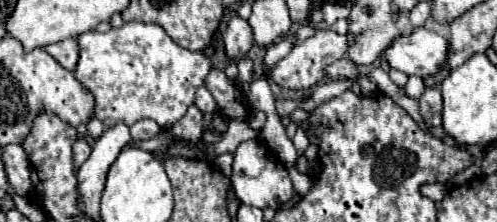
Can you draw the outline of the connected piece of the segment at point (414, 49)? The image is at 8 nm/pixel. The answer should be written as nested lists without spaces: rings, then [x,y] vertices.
[[[415,27],[413,31],[409,33],[403,33],[403,35],[397,35],[391,45],[383,51],[381,59],[385,59],[391,69],[399,69],[407,75],[417,75],[417,77],[427,77],[431,73],[435,73],[447,59],[447,37],[437,33],[437,31],[431,31],[427,27]]]

